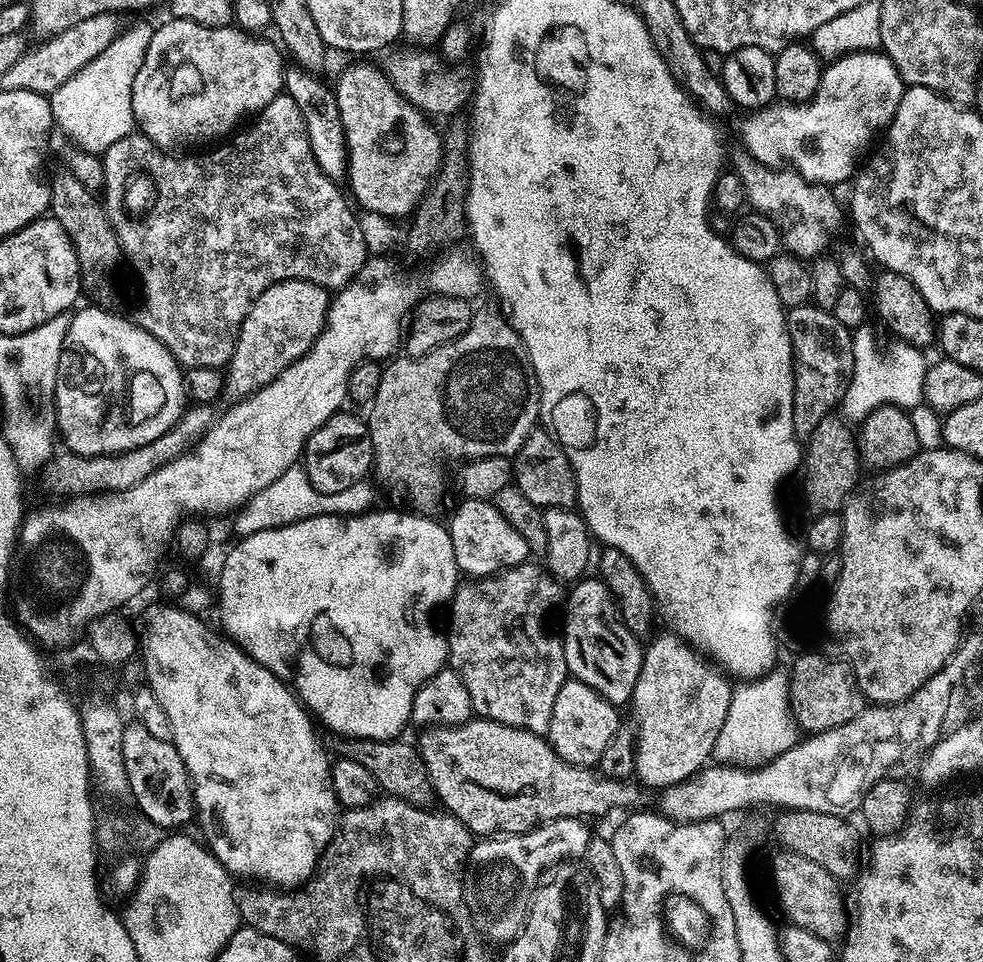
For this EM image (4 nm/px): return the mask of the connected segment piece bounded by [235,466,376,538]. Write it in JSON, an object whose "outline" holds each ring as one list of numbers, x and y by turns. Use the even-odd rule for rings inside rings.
{"outline":[[293,466,282,474,282,478,274,478,270,486,258,490,248,499,247,504,239,509,236,518,236,536,257,536,262,530,285,528,291,524,302,524,306,518,315,516,335,516,337,514,359,514,367,512,376,500,376,488,371,479,365,478,354,482,354,486,346,486,346,490,338,490,338,494,322,494,314,490,310,478,303,467]]}

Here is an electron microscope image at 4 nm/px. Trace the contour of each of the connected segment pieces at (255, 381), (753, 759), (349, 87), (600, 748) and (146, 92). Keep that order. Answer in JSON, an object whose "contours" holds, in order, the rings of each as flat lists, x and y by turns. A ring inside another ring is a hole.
{"contours":[[[283,280,267,288,250,306,250,314,246,314,246,322,242,322,242,330,238,334,238,342,234,346,232,359,226,365,223,395,229,396,229,401,247,400,259,388,264,388,282,370,286,370,295,360,301,360,314,346,328,322,328,306,330,303,329,289,305,280]],[[777,666,765,676,733,687,726,722,722,722,722,730,718,730,714,753,717,761,725,765,761,766,797,744,798,725,792,718,792,706,788,702,789,675,787,667]],[[350,65,341,74,340,81,335,81,334,91,338,102,338,114,342,118,346,134,346,184,352,187,351,199,357,205,360,203,365,213,373,212,389,218,411,217,424,199,424,193,432,187,432,181,436,179,436,174,440,170,440,162,444,159,444,141,441,133,436,133,435,126,431,124,433,121,407,101,375,65]],[[569,678,562,690,558,690,558,698,554,698,546,739,566,762,581,766,599,765,602,754,606,754,606,746,610,746,622,723,622,717,616,712,619,712,617,705,602,698,602,694,578,679]],[[168,18,168,21,166,21,165,24,161,26,161,28,157,27,155,31,153,31,152,37,150,38,150,46,146,50,146,58,142,58,142,70,138,70,138,78,134,78,134,90,132,91,132,118,135,127,139,129,139,131,143,132,146,138,150,138,150,142,154,142,155,144,157,144,157,146,161,148,161,150,192,150,195,149,192,148,195,146,195,144,209,143,208,145,211,145,213,143,213,141,211,142,212,136,224,136,227,134,228,131,230,131,229,133,231,133,233,129,237,127,237,125,235,126,235,124,238,123,239,120,243,118,243,116,249,115,248,117,251,117,253,114,259,114,260,111,262,111,263,108,265,108,265,106,267,106,267,104,271,102,273,98,275,98,275,96,281,95,284,86,284,70,286,67,286,60,284,61,283,58,280,57,280,54,282,55,281,49,279,47,277,47,278,49,276,49,275,46,272,45,271,42,268,40,260,39,264,38,257,38,255,35,249,34,236,26,229,26,227,28,207,28,206,26,202,26,198,22,190,22,189,20,178,20,175,18]]]}

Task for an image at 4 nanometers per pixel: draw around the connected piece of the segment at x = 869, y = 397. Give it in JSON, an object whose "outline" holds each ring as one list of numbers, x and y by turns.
{"outline":[[868,324,853,331,854,374,838,409,839,415,849,425,859,425,874,409,884,405,896,405,911,410,923,401,925,376,928,373,925,353,904,341,894,340,891,343,882,348]]}

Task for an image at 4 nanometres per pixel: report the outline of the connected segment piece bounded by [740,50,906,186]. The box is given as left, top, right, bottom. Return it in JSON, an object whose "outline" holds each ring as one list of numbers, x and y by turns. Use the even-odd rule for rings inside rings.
{"outline":[[883,51,850,52,847,56,831,61,821,71,820,85,811,100,773,102,767,108,758,108,745,115,748,117,741,122,740,132,744,135,745,146,748,147,747,155,767,168,797,172,800,177,812,184,833,186,832,184,840,184,843,180,851,181,854,169,865,155,864,147,875,138,876,131,878,136,881,130,887,129,894,118,905,87,903,78]]}

